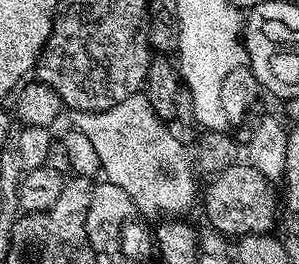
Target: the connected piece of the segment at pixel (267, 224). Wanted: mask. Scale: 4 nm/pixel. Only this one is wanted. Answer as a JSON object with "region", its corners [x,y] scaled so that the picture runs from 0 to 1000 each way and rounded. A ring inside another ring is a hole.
{"region":[[[789,621],[753,636],[753,652],[702,678],[692,723],[676,723],[672,780],[719,871],[746,886],[776,886],[786,909],[823,886],[896,886],[923,867],[940,811],[940,765],[920,754],[923,708],[860,636],[823,621]],[[920,856],[920,867],[913,867]]]}

